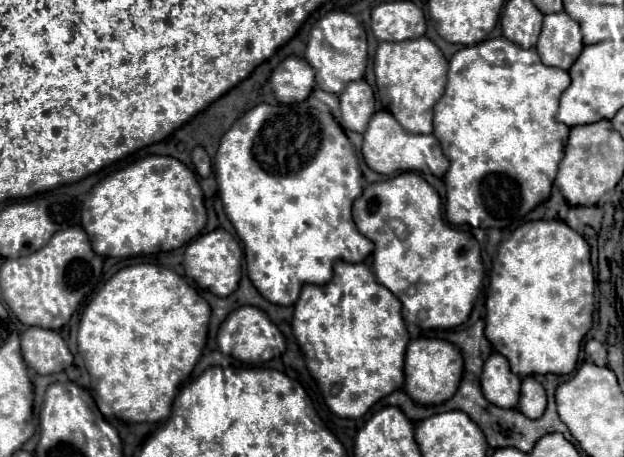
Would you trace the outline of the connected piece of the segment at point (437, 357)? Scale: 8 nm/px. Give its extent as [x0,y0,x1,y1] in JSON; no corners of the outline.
[405,337,463,405]

